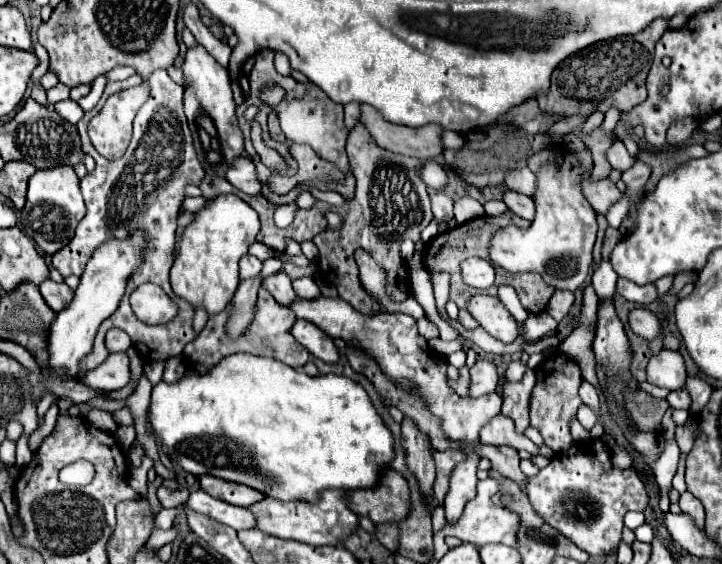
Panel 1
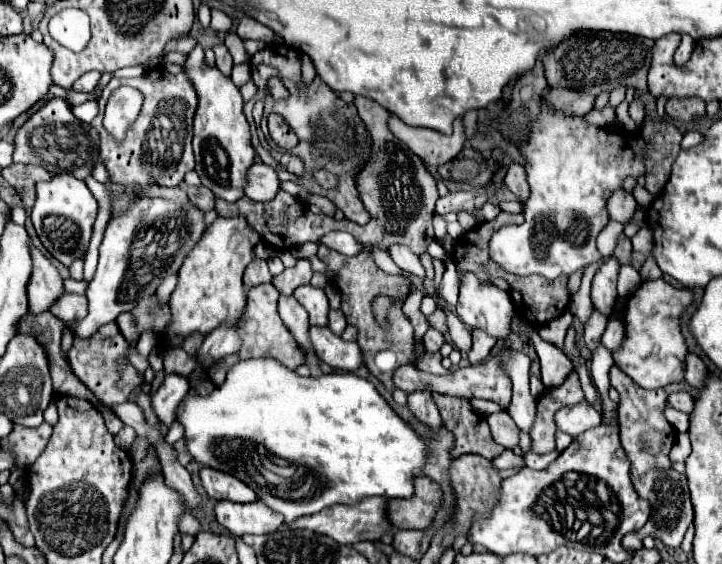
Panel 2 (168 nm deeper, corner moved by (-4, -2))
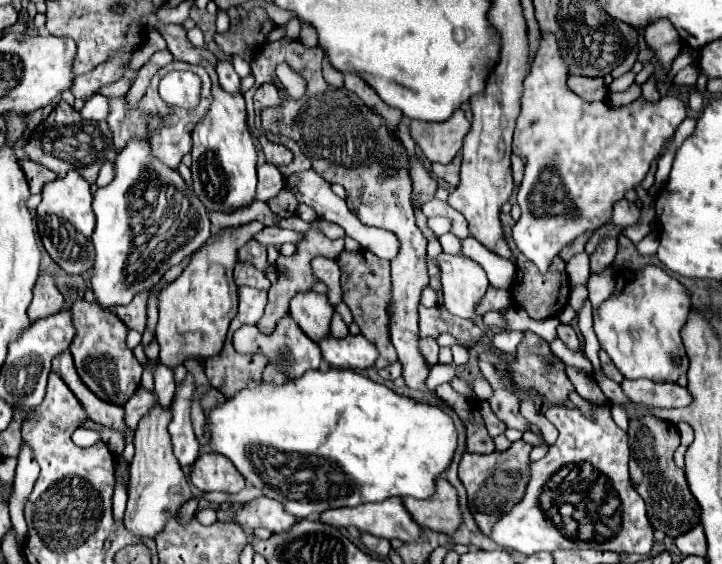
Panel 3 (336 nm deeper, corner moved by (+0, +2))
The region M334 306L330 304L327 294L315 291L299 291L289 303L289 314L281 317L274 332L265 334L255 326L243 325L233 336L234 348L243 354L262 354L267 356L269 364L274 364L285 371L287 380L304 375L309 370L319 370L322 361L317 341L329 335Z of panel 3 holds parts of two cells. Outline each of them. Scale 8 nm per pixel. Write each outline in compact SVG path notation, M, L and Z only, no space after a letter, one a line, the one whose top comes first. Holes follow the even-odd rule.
M311 290L299 291L289 303L289 314L314 342L329 335L334 312L327 294Z
M290 314L284 315L277 322L274 332L265 334L255 326L243 325L235 331L233 336L234 348L243 354L262 354L267 356L269 364L274 364L285 371L287 380L304 375L309 370L319 370L322 361L320 347L312 341Z

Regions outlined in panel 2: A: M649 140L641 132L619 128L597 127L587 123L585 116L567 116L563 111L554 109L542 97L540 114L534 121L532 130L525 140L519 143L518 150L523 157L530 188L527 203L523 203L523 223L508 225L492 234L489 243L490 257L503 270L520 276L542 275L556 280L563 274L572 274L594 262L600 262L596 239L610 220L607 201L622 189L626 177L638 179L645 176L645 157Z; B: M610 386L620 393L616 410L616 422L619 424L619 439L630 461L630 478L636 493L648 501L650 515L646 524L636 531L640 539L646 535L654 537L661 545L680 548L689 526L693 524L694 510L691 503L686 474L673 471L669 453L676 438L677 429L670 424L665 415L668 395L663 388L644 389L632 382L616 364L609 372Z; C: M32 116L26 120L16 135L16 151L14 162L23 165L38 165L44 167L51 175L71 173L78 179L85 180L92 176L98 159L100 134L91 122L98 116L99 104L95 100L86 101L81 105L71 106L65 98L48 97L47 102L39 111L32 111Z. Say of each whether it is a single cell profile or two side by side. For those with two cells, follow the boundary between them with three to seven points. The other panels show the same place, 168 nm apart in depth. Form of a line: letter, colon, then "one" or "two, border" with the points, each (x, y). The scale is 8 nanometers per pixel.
A: one
B: one
C: two, border (71, 106), (71, 112), (76, 117), (90, 124)

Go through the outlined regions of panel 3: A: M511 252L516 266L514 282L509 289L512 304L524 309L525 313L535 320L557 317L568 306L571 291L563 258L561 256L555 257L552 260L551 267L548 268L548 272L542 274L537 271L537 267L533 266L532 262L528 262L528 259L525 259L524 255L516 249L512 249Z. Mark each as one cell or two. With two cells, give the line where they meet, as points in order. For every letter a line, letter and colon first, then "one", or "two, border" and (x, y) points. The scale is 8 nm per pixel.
A: one

